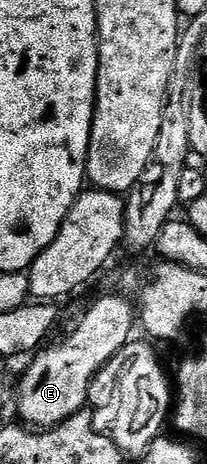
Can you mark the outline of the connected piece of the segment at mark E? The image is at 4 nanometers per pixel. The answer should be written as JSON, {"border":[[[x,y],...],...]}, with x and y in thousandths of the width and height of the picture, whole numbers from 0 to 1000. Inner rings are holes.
{"border":[[[512,636],[473,647],[319,731],[217,746],[159,772],[179,774],[97,825],[97,894],[140,922],[275,920],[430,875],[425,849],[464,808],[628,737],[638,703],[652,707],[667,696],[662,664],[580,636]]]}

